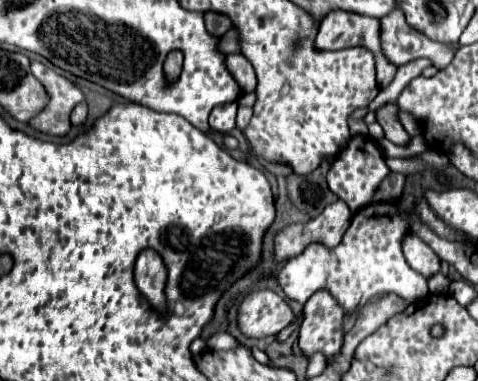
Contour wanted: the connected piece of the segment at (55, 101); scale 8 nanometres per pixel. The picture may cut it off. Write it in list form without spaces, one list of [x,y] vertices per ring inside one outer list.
[[[37,60],[31,62],[31,72],[45,86],[45,90],[51,96],[45,110],[39,112],[31,120],[31,126],[45,134],[51,134],[51,136],[67,134],[69,132],[69,114],[81,100],[85,100],[83,92],[77,86],[73,86],[67,78],[59,76],[51,68],[45,68],[45,64],[41,64]]]

